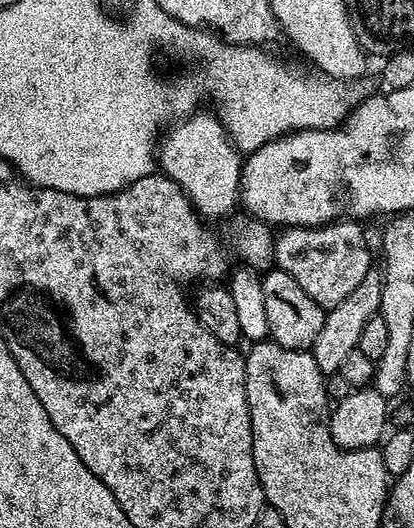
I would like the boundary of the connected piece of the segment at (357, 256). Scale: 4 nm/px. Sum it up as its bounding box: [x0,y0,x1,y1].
[275,220,371,310]

